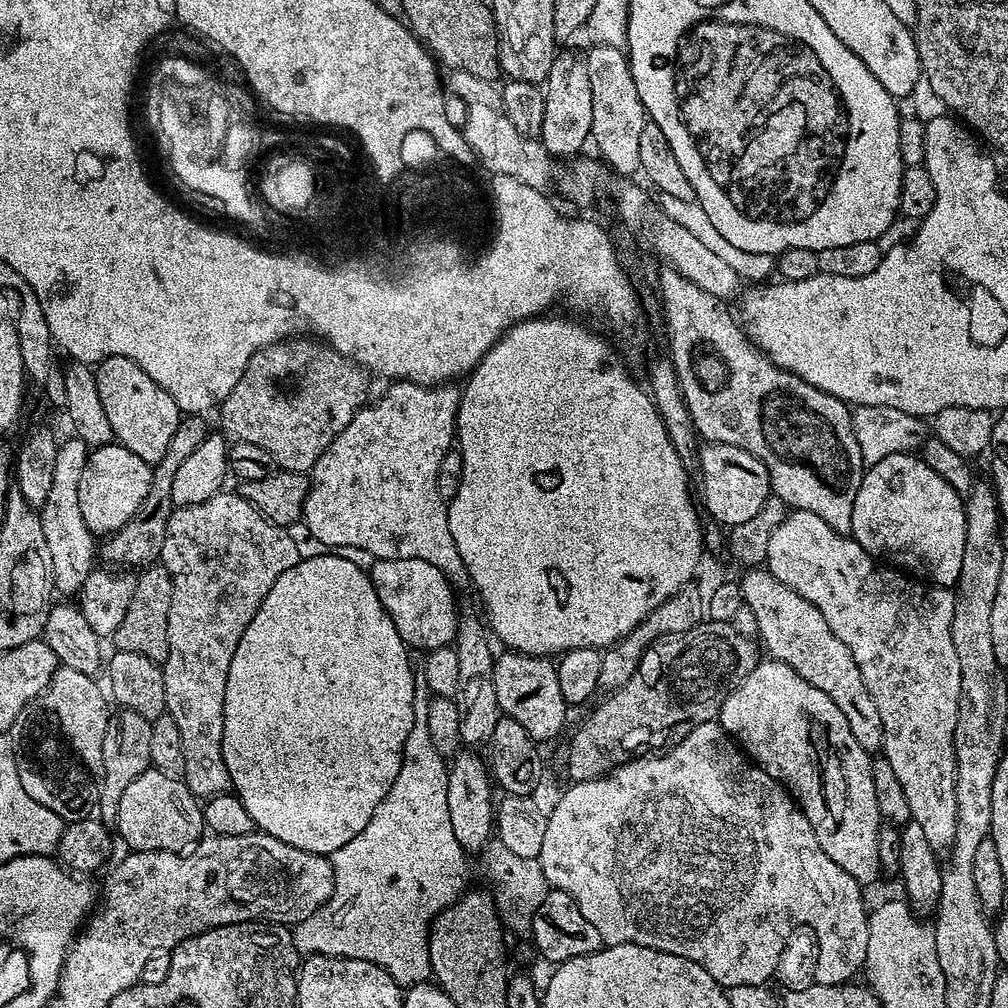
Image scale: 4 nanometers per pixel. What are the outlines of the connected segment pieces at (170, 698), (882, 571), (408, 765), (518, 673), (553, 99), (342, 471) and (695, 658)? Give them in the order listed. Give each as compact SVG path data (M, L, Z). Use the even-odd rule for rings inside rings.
M228 491L214 494L214 498L206 498L206 502L198 506L173 510L159 558L159 563L172 576L168 619L170 654L166 654L162 662L166 712L178 724L178 734L182 734L182 762L186 762L184 785L197 798L222 796L232 787L226 762L222 762L224 699L230 661L234 658L234 650L238 650L238 642L242 642L242 634L246 634L246 626L250 626L250 618L258 614L258 606L262 606L262 600L270 594L270 586L302 559L302 551L287 527L267 520L257 508L250 506L250 502L241 498L239 491Z
M801 508L789 511L783 522L770 534L766 570L775 580L782 582L782 586L790 586L790 590L794 590L794 594L802 594L802 598L806 598L806 602L818 606L822 618L826 618L827 624L830 625L830 630L834 630L834 634L838 634L838 638L842 638L842 642L846 642L846 646L850 646L850 650L854 654L854 662L858 662L862 682L866 682L866 690L870 690L870 698L874 698L874 706L878 706L878 718L882 718L882 726L884 727L882 754L886 758L886 762L890 762L891 768L894 769L894 775L897 776L902 790L906 790L906 799L910 801L911 823L922 826L922 831L926 833L926 838L930 841L930 846L935 852L938 854L947 853L956 842L956 823L958 822L954 734L960 713L962 672L958 666L958 650L954 646L954 638L952 637L954 606L956 605L955 591L951 588L929 587L927 583L921 582L911 575L901 574L895 567L877 562L860 543L852 539L851 535L834 531L830 526L826 526L826 522L822 522L822 518L818 518L818 514L810 514Z
M423 678L417 679L416 689L414 690L414 706L412 707L414 710L414 726L410 726L410 734L406 734L404 761L398 770L398 778L394 778L394 786L390 786L386 798L382 798L382 802L378 802L370 822L366 822L364 829L358 834L354 834L354 838L350 838L350 842L346 842L346 846L331 849L330 859L334 870L332 896L314 915L292 928L292 937L297 952L301 954L319 954L321 956L345 956L346 958L358 958L366 962L374 962L385 968L396 979L397 984L401 986L422 984L432 976L430 950L428 949L428 930L432 927L436 915L443 908L449 908L460 899L466 888L464 883L468 880L469 857L461 848L458 838L454 838L454 830L450 826L450 810L446 807L446 782L448 781L450 768L445 757L441 756L440 751L434 746L434 742L430 742L430 730L426 730L426 710L428 709L429 699L430 693L426 682Z
M511 650L501 653L494 662L494 694L498 694L501 713L514 718L534 741L554 739L563 730L564 719L570 712L570 705L562 698L562 689L558 686L555 663L542 656L527 656Z
M557 51L550 74L543 81L544 117L539 141L549 154L576 152L590 140L594 118L594 98L590 94L590 70L587 59L576 52Z
M398 380L390 384L382 398L360 408L350 426L314 462L302 517L309 534L328 550L357 548L378 560L422 558L422 562L438 566L453 589L467 589L468 571L450 535L448 505L438 494L438 466L442 466L442 458L454 448L461 391L461 385L456 382L429 386Z
M710 619L696 624L688 632L653 644L646 650L646 654L642 654L642 662L638 662L638 670L630 674L630 682L609 691L605 695L608 697L573 730L572 737L568 740L569 781L597 780L599 776L608 775L613 768L628 763L637 754L667 749L686 738L686 734L690 734L694 726L716 720L728 694L740 685L746 674L750 674L750 670L754 670L761 656L761 649L755 639L736 632L730 622Z

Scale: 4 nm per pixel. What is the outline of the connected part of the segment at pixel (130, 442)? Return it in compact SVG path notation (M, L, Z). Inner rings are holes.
M107 356L95 365L94 371L98 382L98 402L102 402L102 410L106 410L115 443L130 450L130 454L138 454L142 462L153 466L162 462L166 446L170 446L170 438L174 438L174 430L178 430L182 415L174 398L170 398L170 394L166 394L166 390L162 390L146 370L142 370L142 366L125 356Z

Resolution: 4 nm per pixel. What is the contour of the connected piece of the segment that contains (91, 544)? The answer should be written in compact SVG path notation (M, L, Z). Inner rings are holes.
M75 436L62 440L56 454L55 471L46 502L39 509L42 534L50 549L51 570L54 574L56 592L77 595L96 562L96 542L83 521L79 509L78 485L88 461L89 448Z

